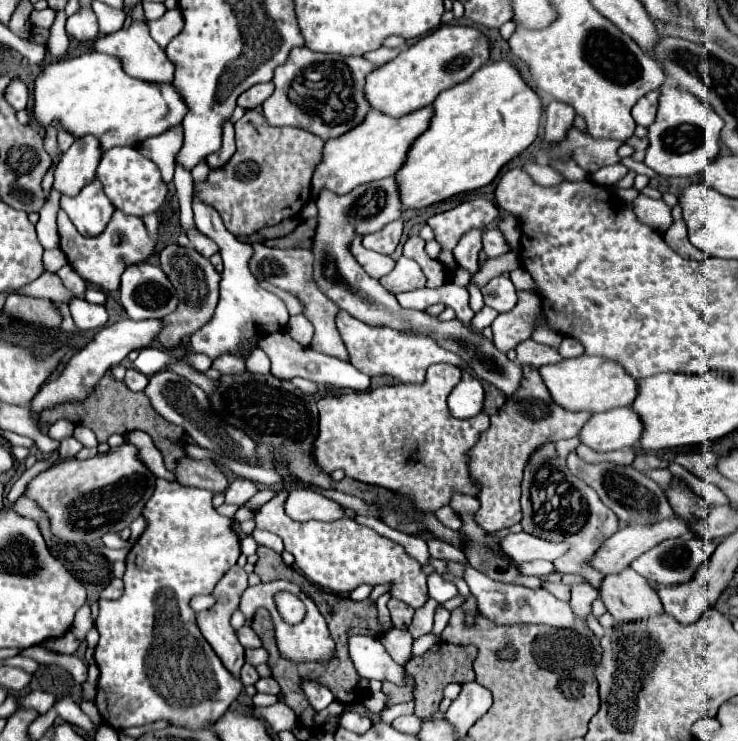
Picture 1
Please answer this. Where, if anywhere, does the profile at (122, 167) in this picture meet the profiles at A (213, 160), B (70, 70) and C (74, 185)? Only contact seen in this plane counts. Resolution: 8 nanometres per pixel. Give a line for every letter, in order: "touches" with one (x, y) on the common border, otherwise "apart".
A: apart
B: touches (120, 146)
C: touches (97, 165)

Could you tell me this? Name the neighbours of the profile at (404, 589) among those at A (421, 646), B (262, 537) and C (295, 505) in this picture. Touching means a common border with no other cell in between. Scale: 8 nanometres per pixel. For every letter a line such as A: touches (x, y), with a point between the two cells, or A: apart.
A: apart
B: touches (274, 533)
C: touches (309, 519)

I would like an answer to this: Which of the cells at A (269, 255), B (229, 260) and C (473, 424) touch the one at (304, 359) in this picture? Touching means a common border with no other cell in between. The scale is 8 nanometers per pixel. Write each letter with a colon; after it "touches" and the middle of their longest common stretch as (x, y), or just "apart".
A: touches (329, 355)
B: touches (270, 333)
C: touches (361, 391)

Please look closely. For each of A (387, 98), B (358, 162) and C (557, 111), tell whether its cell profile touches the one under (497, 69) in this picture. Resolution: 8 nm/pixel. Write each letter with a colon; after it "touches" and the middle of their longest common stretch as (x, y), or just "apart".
A: touches (458, 83)
B: touches (415, 140)
C: touches (542, 114)

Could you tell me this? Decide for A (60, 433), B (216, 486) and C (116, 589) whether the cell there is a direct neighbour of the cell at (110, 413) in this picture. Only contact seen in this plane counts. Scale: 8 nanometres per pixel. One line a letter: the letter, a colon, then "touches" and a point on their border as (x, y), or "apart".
A: touches (66, 419)
B: touches (178, 463)
C: apart

